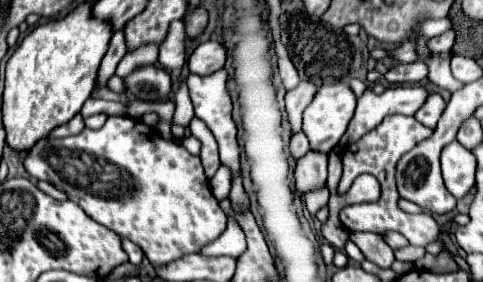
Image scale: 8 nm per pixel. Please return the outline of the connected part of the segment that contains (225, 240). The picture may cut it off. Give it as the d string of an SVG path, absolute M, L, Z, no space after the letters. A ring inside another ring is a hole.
M229 219L225 233L221 233L221 237L217 237L215 241L211 241L209 245L205 245L205 249L201 249L201 255L209 255L209 257L217 257L217 255L231 255L231 257L239 257L245 251L245 235L241 231L241 227Z

